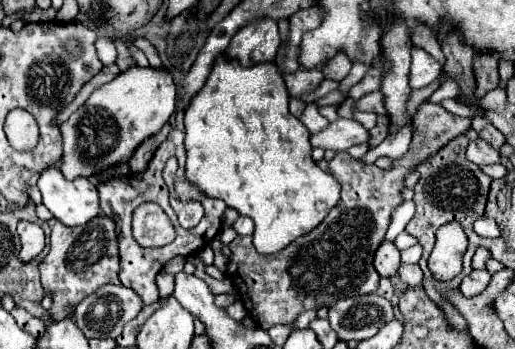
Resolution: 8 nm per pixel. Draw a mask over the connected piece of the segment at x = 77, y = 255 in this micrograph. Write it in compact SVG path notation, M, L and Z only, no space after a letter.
M94 218L88 226L66 228L58 220L50 220L50 252L40 264L40 276L44 290L52 296L50 314L54 320L64 320L70 316L70 308L78 306L86 296L96 292L104 284L120 284L118 280L118 240L114 232L114 222L104 218Z

